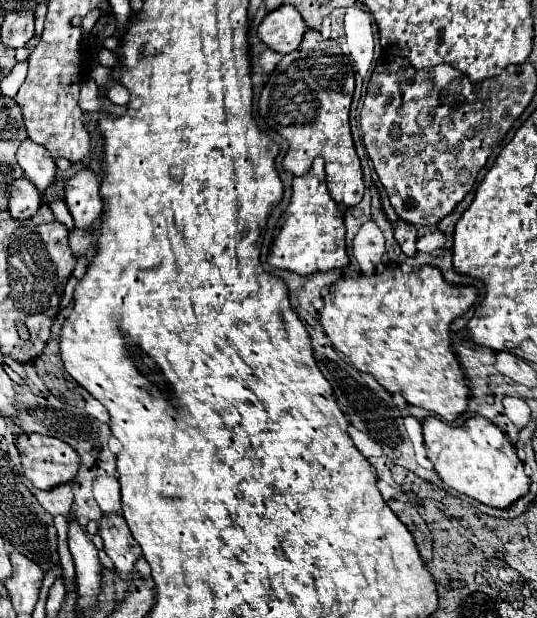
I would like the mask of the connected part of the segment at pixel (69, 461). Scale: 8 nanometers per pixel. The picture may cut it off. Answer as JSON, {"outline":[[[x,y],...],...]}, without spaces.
{"outline":[[[22,433],[18,437],[18,453],[26,479],[44,491],[72,481],[80,463],[70,445],[38,433]]]}

